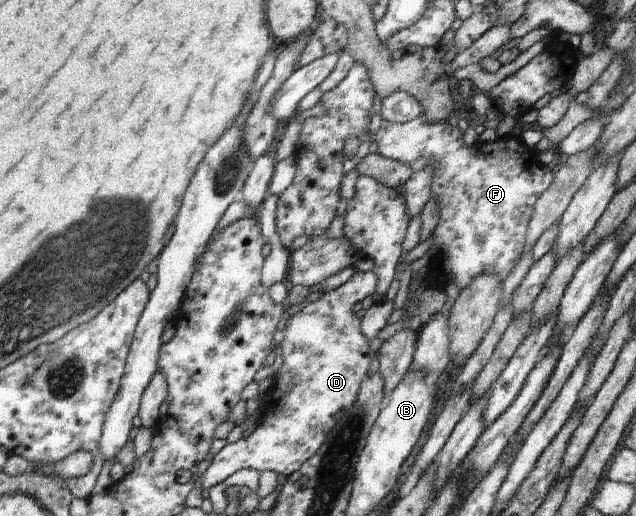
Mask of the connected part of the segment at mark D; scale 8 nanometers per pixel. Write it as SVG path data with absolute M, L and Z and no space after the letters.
M356 272L349 281L334 291L323 294L320 299L305 305L300 313L293 315L283 327L283 365L274 374L273 384L263 396L263 407L258 426L247 439L243 437L236 443L225 445L213 459L201 478L203 491L225 481L229 476L243 468L259 471L274 471L287 477L296 473L323 446L337 421L352 409L361 388L363 379L377 352L373 341L361 332L361 320L353 312L354 305L367 296L374 296L377 277L372 272Z

